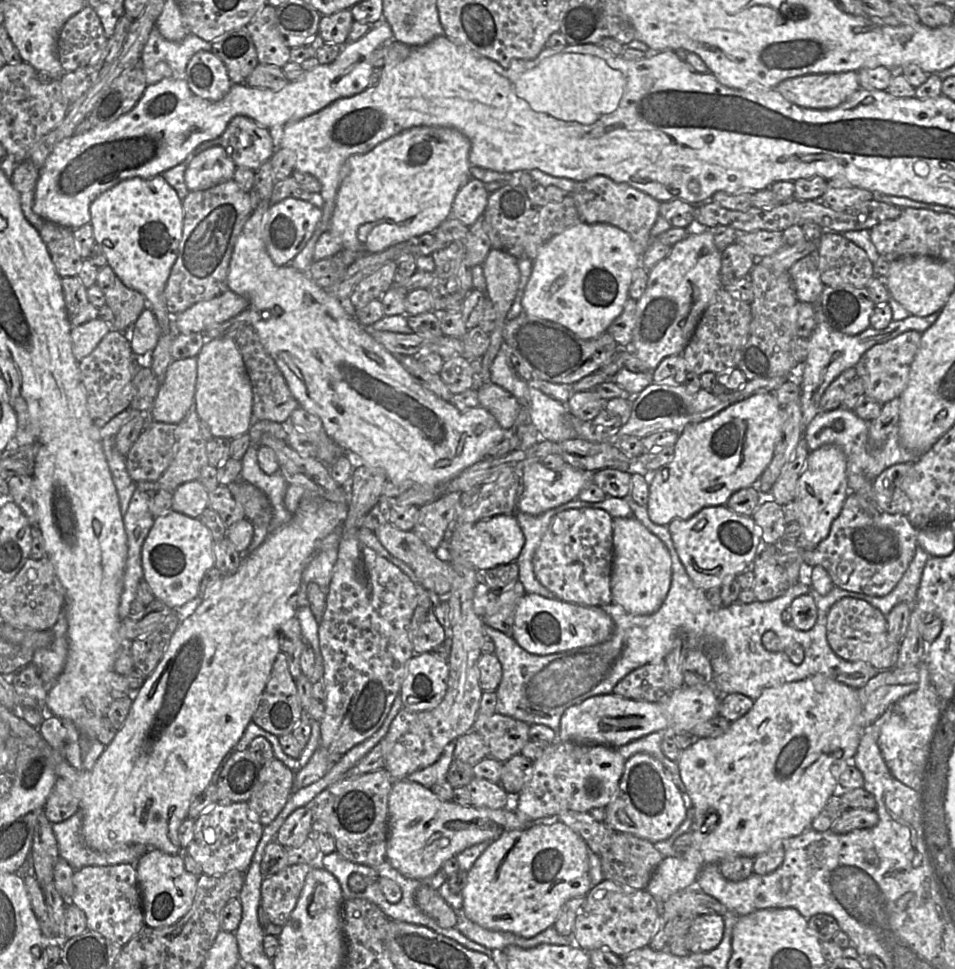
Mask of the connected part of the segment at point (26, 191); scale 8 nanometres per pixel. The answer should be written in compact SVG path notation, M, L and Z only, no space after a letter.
M27 160L17 165L11 181L13 187L20 194L21 208L24 216L39 231L45 220L35 214L32 209L38 176L39 170L31 161Z

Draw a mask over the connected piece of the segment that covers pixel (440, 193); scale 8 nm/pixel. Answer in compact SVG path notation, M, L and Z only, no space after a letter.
M417 126L383 141L367 153L350 156L344 166L344 178L337 192L328 232L341 239L343 249L371 254L425 233L434 234L443 221L452 217L456 194L472 178L469 174L470 148L469 139L454 128Z

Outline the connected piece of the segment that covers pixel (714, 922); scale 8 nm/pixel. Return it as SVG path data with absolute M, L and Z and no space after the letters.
M715 914L697 916L686 936L685 944L691 953L708 952L721 942L724 932L724 918Z

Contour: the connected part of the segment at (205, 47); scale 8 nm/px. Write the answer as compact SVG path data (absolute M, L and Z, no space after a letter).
M156 26L141 54L141 67L152 68L160 61L167 63L173 70L174 77L184 77L188 62L199 51L211 51L212 44L189 33L183 40L172 42L165 39Z

